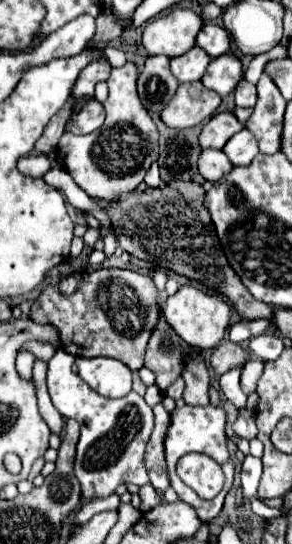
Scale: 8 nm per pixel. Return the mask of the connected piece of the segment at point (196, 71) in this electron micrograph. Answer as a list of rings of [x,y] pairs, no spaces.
[[[193,47],[187,53],[171,59],[171,73],[179,79],[179,83],[199,81],[205,73],[209,61],[211,61],[211,57],[203,49]]]

